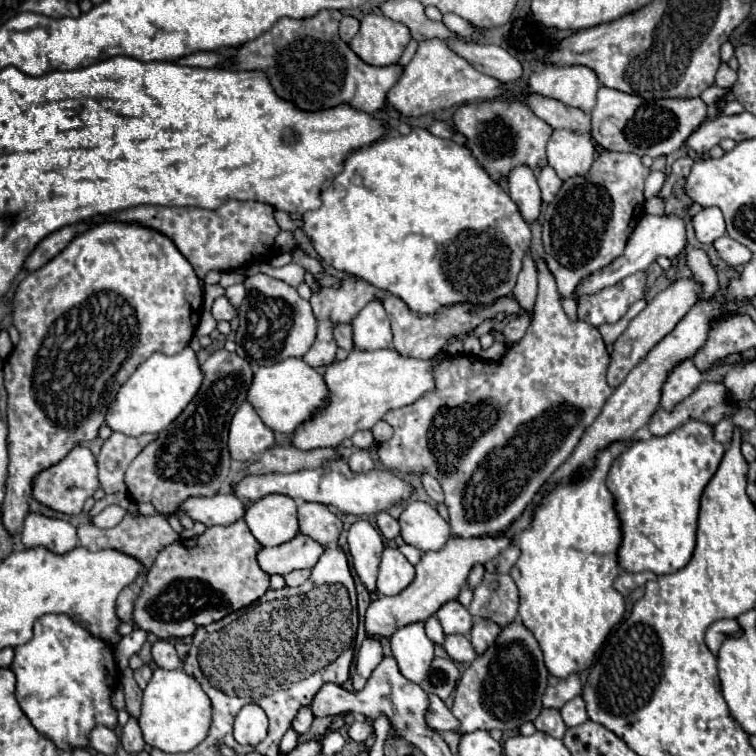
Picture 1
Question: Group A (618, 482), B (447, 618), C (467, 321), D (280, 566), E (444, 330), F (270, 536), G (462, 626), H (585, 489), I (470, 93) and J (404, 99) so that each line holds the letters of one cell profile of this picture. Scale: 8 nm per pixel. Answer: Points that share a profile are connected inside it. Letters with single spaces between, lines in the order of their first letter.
A
B G
C E
D
F
H
I J

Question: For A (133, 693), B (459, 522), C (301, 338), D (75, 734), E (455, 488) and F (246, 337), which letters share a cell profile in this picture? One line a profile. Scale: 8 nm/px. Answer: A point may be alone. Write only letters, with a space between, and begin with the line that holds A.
A
B E
C F
D

